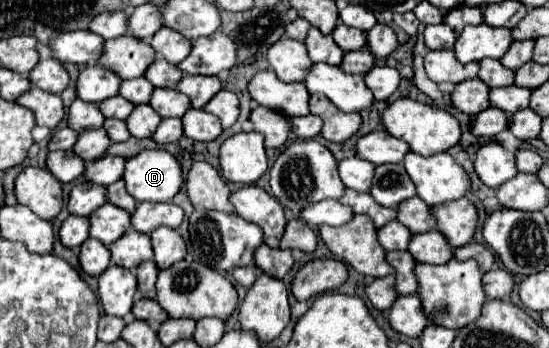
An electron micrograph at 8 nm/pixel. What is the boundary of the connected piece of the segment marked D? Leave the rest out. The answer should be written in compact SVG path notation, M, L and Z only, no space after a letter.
M164 149L140 151L136 157L128 159L122 179L126 181L128 193L140 203L168 203L184 185L178 159Z

